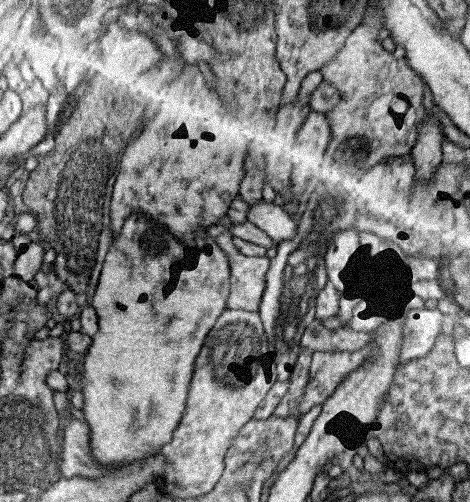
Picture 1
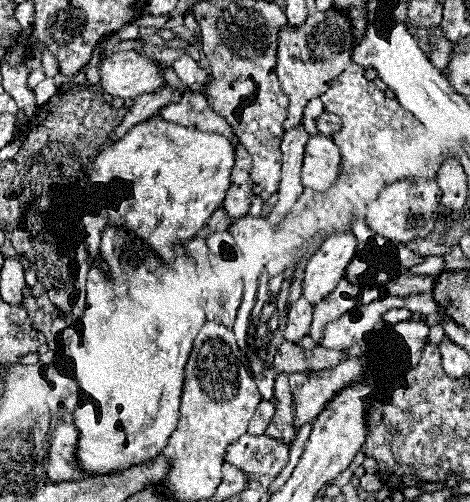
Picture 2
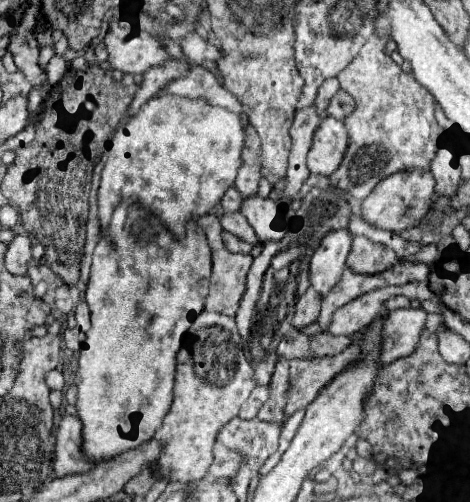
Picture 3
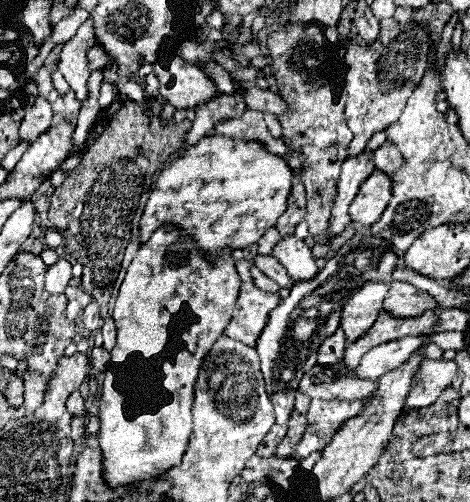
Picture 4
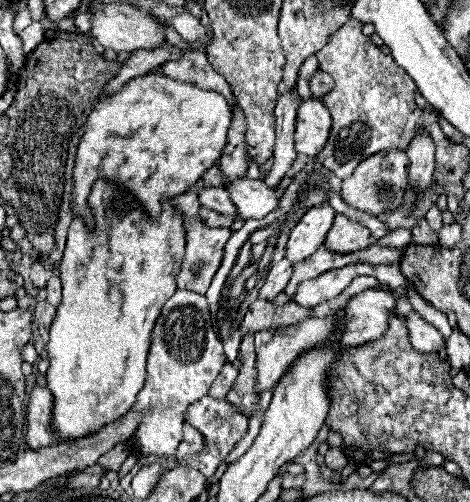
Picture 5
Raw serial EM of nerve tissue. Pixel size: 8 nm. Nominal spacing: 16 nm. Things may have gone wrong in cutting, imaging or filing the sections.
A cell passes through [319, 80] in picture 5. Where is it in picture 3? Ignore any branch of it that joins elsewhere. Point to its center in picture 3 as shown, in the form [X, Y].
[341, 105]

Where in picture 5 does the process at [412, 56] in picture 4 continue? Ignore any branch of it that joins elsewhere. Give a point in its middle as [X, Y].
[309, 14]

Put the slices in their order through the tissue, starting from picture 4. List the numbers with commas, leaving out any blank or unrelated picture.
4, 1, 3, 2, 5

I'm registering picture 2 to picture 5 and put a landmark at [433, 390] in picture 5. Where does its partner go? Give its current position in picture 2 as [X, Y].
[463, 416]

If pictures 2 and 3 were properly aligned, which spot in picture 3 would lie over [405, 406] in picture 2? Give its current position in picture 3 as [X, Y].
[402, 390]

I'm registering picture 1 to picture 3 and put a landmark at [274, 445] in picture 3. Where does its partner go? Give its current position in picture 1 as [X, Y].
[289, 442]

